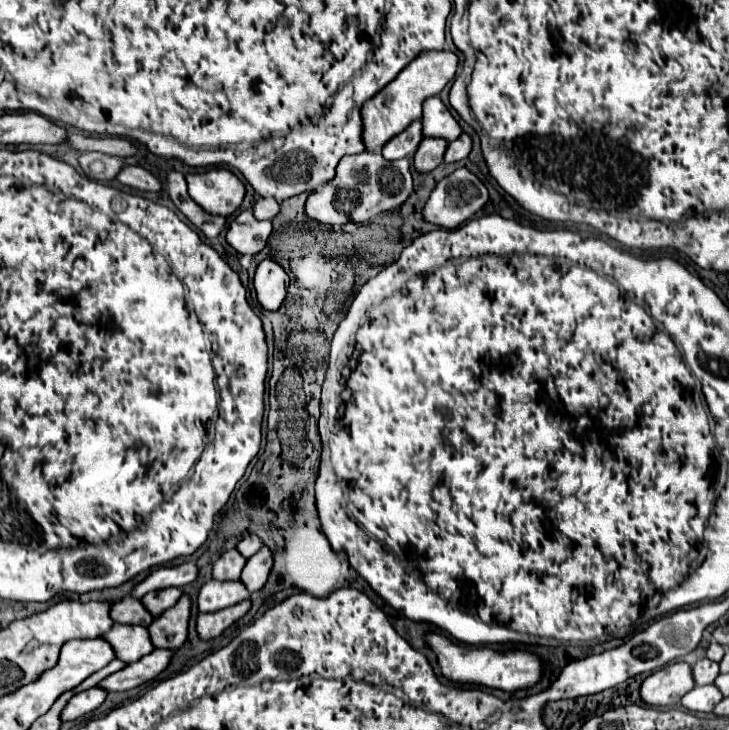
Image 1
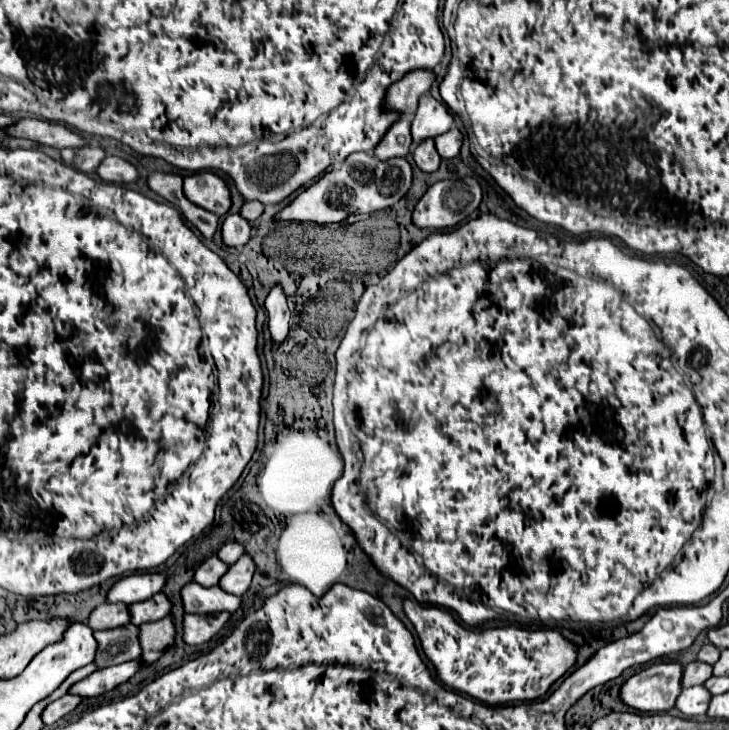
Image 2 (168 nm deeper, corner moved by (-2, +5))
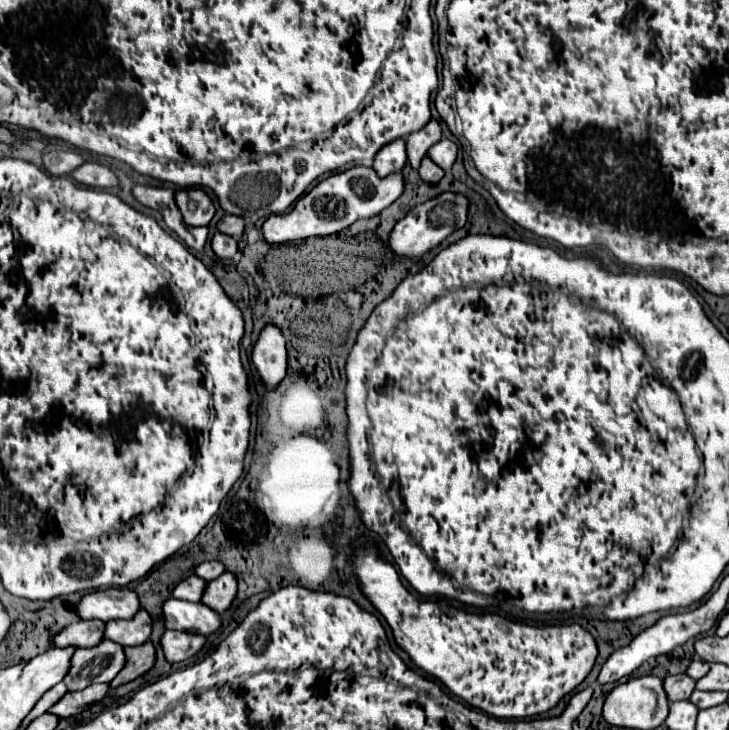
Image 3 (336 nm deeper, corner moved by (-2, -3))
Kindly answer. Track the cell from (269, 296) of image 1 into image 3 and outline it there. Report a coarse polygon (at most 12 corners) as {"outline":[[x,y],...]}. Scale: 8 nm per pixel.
{"outline":[[267,324],[253,346],[251,360],[267,388],[287,370],[283,332]]}

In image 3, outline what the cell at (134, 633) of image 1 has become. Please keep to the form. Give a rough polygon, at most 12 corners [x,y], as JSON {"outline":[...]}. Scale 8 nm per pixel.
{"outline":[[113,640],[81,648],[65,676],[69,690],[111,682],[125,666]]}

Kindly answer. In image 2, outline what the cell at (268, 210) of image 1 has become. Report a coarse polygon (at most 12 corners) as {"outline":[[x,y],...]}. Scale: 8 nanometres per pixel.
{"outline":[[245,202],[239,214],[255,222],[263,214],[261,202]]}

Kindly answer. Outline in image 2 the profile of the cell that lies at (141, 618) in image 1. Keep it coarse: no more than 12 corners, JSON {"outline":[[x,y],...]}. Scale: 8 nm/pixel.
{"outline":[[105,602],[85,622],[91,630],[129,624],[125,604]]}

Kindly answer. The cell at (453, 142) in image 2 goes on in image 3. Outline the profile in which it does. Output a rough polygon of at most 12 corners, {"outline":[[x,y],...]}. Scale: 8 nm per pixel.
{"outline":[[443,138],[427,154],[443,170],[451,170],[457,146]]}

